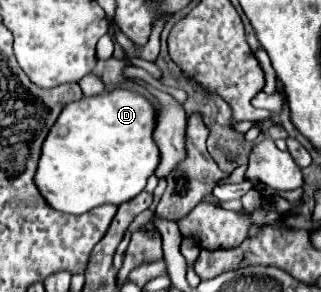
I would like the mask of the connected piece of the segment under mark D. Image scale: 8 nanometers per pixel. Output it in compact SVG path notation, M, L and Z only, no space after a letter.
M113 90L107 94L97 94L91 98L81 98L71 102L59 114L59 120L51 128L43 154L39 158L35 184L41 196L59 212L83 214L101 204L123 204L143 192L147 178L155 172L159 164L159 150L153 142L155 128L155 110L139 94L129 90Z

